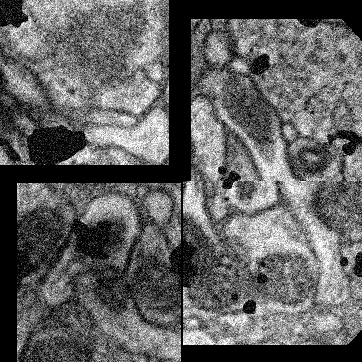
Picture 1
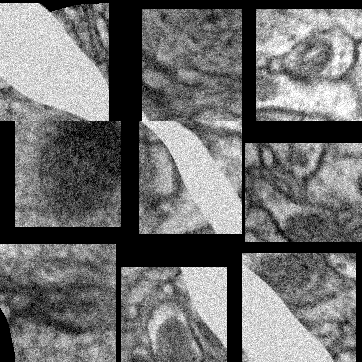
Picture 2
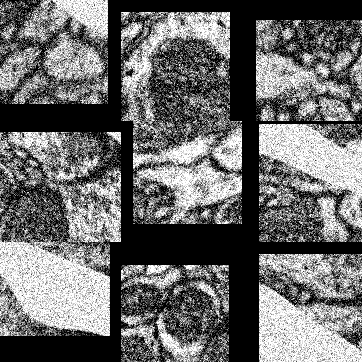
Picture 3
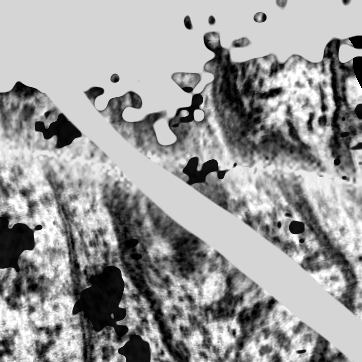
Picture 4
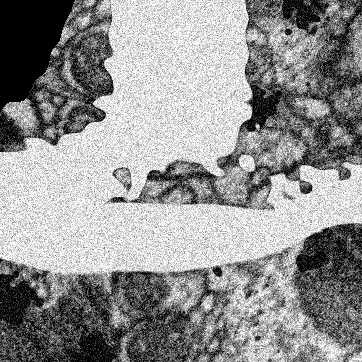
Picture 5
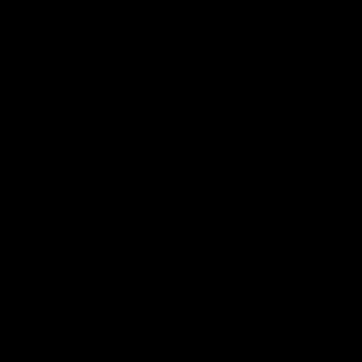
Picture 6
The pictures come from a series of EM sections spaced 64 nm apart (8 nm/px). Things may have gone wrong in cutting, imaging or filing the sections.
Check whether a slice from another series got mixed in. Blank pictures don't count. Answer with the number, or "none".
4

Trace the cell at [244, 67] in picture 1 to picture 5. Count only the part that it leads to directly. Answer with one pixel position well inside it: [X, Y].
[309, 108]

